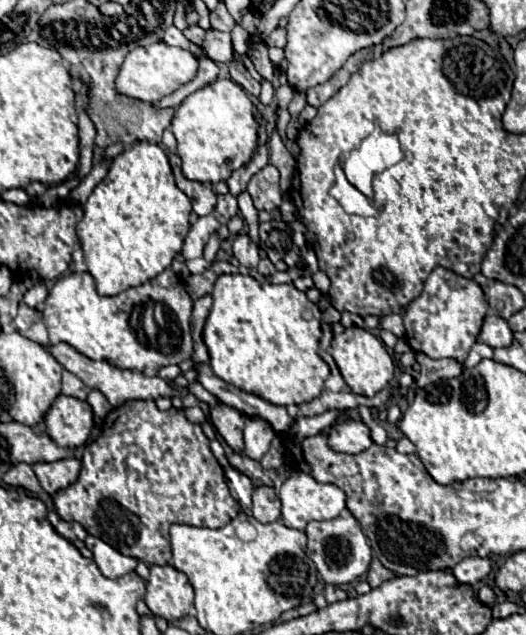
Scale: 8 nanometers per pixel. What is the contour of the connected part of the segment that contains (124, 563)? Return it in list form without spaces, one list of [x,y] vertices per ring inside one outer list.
[[[89,535],[85,539],[85,545],[87,545],[87,549],[93,551],[93,559],[95,559],[99,571],[109,579],[117,579],[129,571],[135,571],[135,567],[139,563],[135,557],[121,555],[117,549],[113,549],[111,545],[107,545],[105,541],[101,541],[97,537]]]

